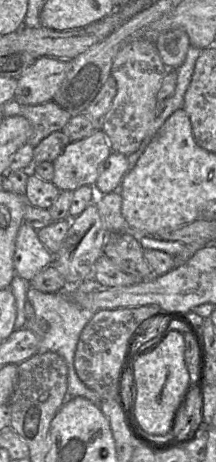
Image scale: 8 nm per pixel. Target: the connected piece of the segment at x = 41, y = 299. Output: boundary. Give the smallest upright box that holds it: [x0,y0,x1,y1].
[22,285,102,407]

